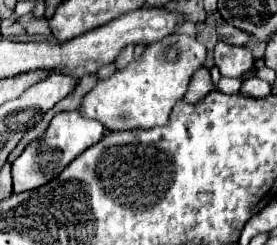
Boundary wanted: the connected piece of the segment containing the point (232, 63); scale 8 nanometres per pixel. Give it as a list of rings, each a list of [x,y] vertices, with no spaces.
[[[224,42],[216,44],[214,60],[216,60],[220,74],[230,76],[230,78],[240,78],[254,66],[252,52],[246,46],[232,46]]]

